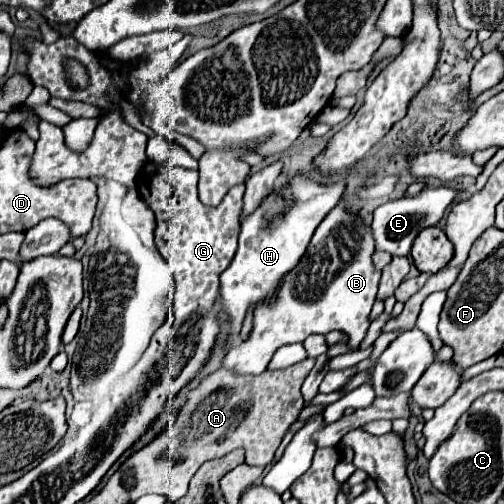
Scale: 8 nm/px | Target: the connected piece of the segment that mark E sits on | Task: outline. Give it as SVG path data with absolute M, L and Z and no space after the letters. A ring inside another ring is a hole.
M441 185L441 187L425 187L421 193L413 197L401 197L377 207L371 223L375 247L391 255L409 255L411 245L419 235L419 231L427 227L437 227L439 221L445 217L447 209L457 201L459 201L459 189L453 185Z

